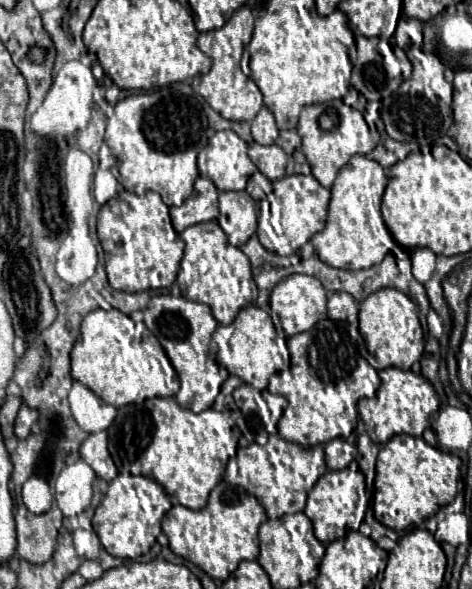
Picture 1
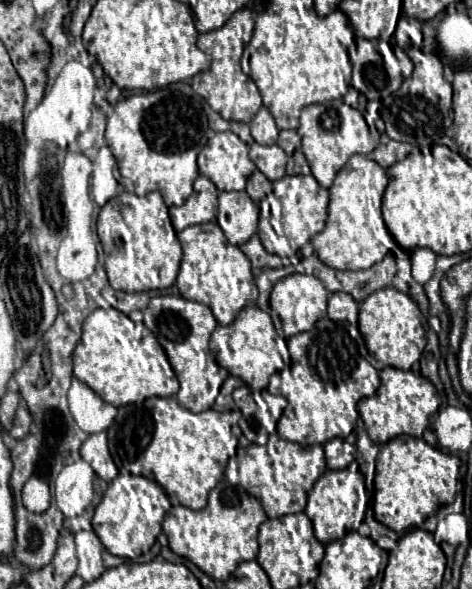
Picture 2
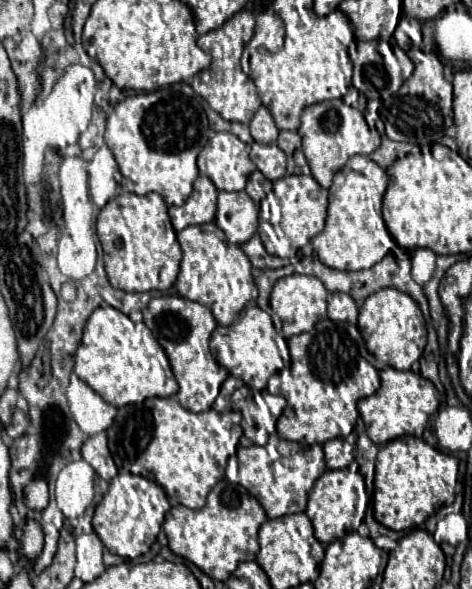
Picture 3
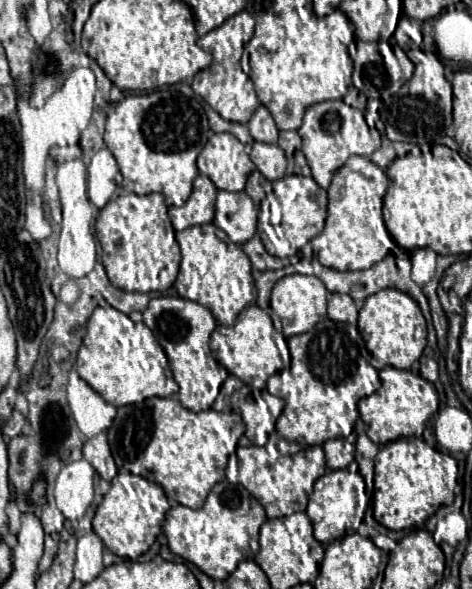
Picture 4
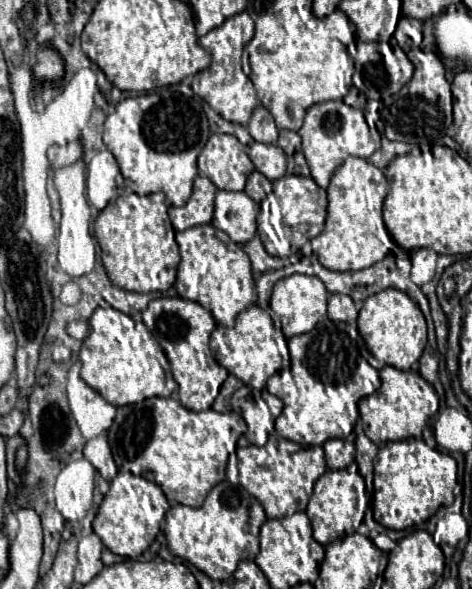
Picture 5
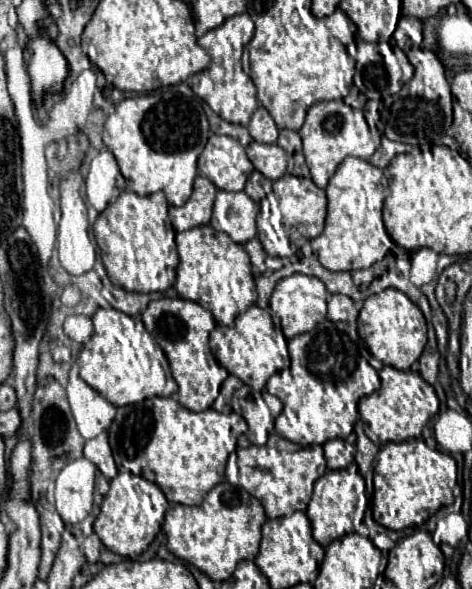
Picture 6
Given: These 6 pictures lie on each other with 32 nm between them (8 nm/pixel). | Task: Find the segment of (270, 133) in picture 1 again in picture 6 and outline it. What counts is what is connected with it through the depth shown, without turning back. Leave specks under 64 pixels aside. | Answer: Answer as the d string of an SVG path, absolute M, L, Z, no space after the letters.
M258 106L256 112L252 114L250 124L248 124L248 132L256 142L274 144L278 140L278 128L276 128L272 116L268 114L268 110L262 106Z

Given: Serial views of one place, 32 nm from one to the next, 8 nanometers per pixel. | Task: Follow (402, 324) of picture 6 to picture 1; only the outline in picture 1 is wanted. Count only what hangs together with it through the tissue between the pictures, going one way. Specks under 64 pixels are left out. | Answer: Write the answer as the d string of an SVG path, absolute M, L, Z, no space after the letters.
M382 288L362 300L359 304L358 322L368 352L382 366L410 370L410 366L419 361L424 353L424 332L418 320L418 310L414 302L396 288Z

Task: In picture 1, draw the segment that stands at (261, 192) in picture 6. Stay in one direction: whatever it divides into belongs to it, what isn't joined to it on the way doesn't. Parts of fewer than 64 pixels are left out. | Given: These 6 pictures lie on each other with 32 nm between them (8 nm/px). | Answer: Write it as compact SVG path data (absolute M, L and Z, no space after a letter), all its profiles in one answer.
M257 171L248 180L245 190L256 202L260 202L272 191L272 182L261 172Z

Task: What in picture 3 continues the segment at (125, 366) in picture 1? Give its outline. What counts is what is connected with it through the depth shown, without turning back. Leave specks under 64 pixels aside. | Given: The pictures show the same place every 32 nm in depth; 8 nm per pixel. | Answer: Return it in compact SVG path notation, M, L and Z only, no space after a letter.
M110 306L92 312L74 358L76 376L116 408L178 392L178 382L168 364L168 356L154 334L144 324L132 322L126 314Z

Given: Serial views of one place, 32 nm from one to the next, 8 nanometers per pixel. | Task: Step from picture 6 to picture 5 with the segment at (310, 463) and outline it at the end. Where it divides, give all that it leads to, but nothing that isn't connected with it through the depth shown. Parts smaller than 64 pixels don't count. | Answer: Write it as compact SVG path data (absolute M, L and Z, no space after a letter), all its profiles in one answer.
M272 434L266 446L246 446L237 448L227 462L225 476L228 482L244 486L266 510L268 518L284 518L294 512L302 512L308 506L314 482L326 472L322 446L300 446L286 438Z

